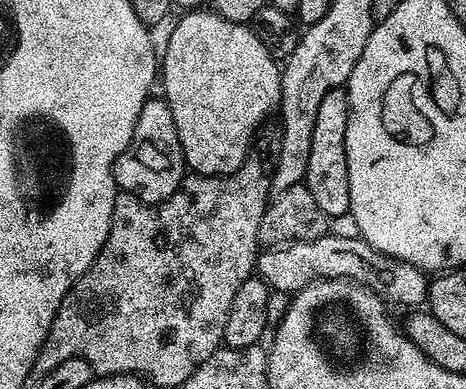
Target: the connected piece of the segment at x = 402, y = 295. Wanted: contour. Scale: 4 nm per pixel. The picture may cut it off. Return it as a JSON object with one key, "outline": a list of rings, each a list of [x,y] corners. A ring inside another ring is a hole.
{"outline":[[[328,232],[323,238],[288,242],[286,246],[273,246],[264,249],[257,258],[257,274],[272,291],[294,295],[311,282],[344,278],[344,283],[363,286],[376,299],[388,304],[396,302],[399,306],[419,308],[429,298],[429,278],[424,271],[413,264],[390,258],[375,250],[362,238],[346,238]]]}

